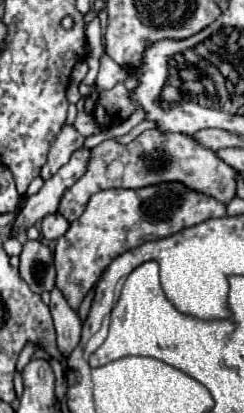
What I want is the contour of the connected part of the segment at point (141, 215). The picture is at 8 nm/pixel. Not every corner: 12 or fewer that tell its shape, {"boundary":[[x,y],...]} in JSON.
{"boundary":[[181,187],[99,191],[57,239],[73,309],[117,255],[225,205]]}

